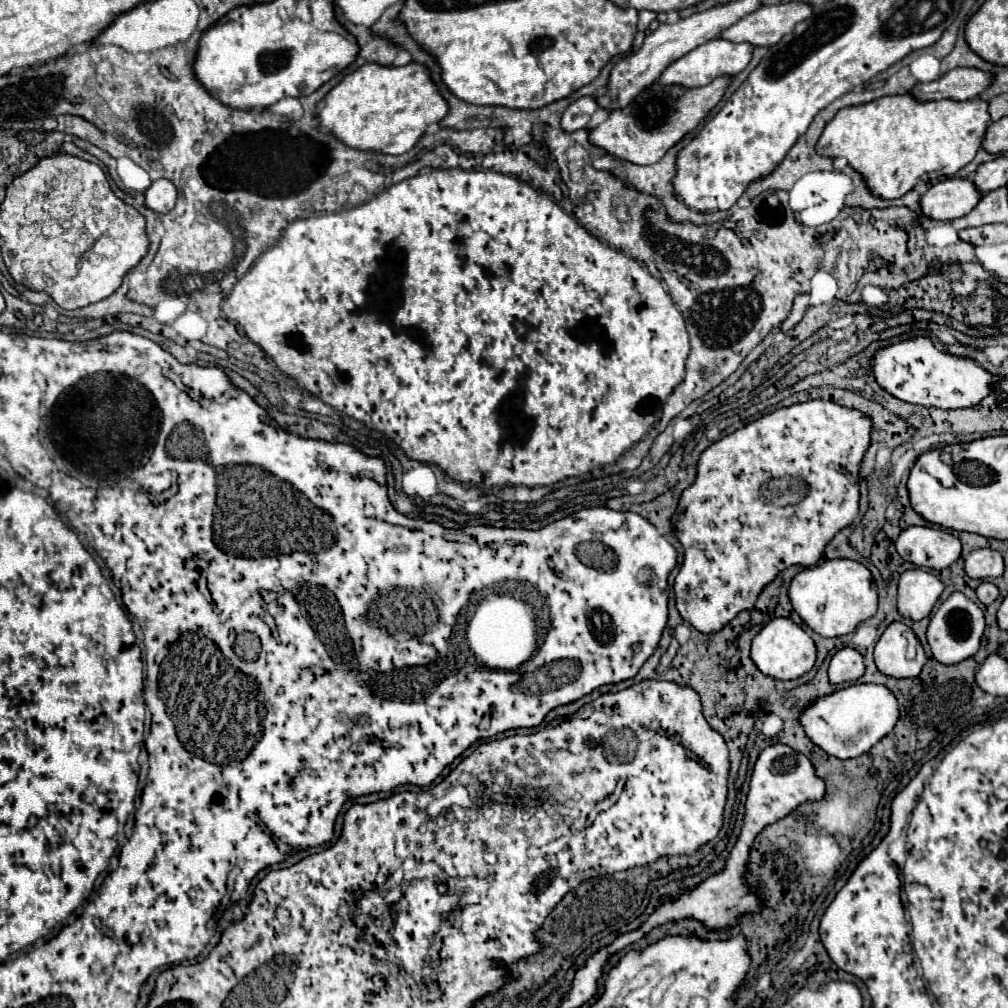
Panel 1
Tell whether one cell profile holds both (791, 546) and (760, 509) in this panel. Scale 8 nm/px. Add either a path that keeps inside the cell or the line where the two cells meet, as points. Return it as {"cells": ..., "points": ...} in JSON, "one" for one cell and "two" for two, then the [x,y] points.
{"cells":"one","points":[[772,542]]}

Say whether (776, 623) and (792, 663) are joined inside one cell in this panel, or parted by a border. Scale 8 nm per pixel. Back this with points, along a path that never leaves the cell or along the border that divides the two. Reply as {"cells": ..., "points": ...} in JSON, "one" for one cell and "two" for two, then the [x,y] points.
{"cells":"one","points":[[786,643]]}

